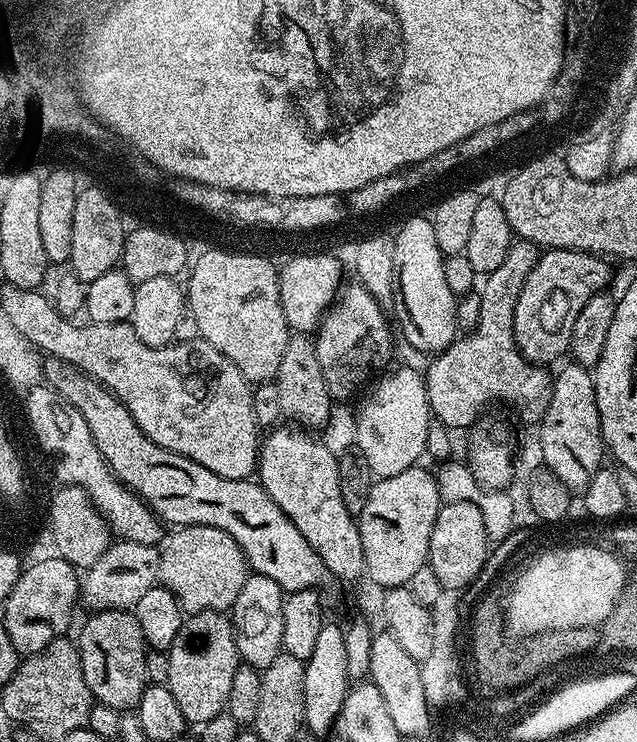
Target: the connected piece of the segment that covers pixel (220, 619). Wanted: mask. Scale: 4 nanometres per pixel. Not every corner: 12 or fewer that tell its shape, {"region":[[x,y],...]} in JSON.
{"region":[[193,612],[167,651],[185,723],[225,711],[242,663],[222,612]]}

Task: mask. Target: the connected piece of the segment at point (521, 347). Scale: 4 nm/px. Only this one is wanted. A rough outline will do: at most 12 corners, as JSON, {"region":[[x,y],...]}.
{"region":[[549,248],[524,279],[516,349],[551,365],[582,306],[609,287],[607,259]]}

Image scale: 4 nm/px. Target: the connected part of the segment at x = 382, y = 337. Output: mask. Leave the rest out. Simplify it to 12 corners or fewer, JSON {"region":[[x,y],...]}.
{"region":[[359,282],[314,336],[336,402],[389,367],[394,328]]}

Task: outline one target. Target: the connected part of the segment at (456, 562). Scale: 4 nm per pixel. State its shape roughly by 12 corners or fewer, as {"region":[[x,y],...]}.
{"region":[[444,502],[428,565],[441,589],[481,579],[489,543],[474,502]]}

